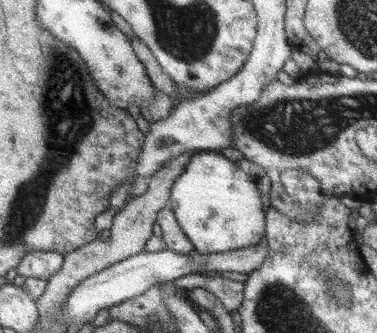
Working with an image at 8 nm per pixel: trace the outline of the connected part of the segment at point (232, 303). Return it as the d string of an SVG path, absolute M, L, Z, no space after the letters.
M199 273L187 274L181 278L175 278L173 283L177 287L187 289L188 291L193 288L201 287L213 292L223 302L223 306L230 312L239 308L243 302L243 288L245 282L235 281L223 276L203 276Z

